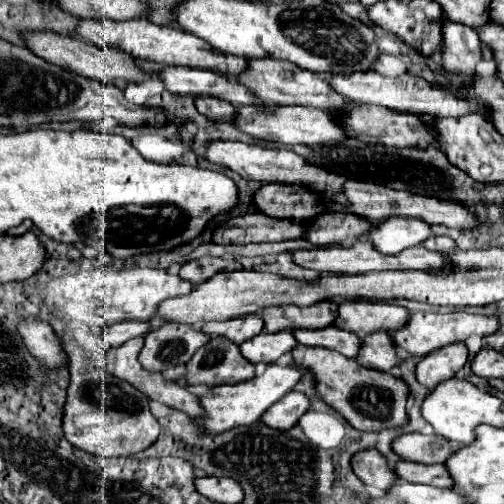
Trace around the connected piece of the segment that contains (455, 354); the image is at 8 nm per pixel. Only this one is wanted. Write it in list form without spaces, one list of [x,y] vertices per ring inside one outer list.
[[[452,343],[444,345],[426,357],[420,359],[416,365],[416,377],[422,385],[432,389],[440,379],[450,379],[458,373],[460,367],[464,367],[468,361],[468,347],[466,343]]]

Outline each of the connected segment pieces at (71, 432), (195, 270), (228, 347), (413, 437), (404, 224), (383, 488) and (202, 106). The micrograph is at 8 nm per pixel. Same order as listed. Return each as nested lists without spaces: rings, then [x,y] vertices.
[[[70,335],[64,343],[66,343],[64,349],[68,351],[68,359],[70,359],[70,365],[68,365],[70,385],[68,385],[68,395],[64,403],[62,431],[68,443],[76,449],[82,449],[86,453],[92,453],[104,459],[122,457],[122,455],[128,457],[150,447],[160,435],[160,425],[150,413],[144,393],[140,393],[128,381],[122,381],[106,373],[104,369],[92,367],[84,359],[80,345],[74,343]]]
[[[200,257],[196,261],[186,263],[180,269],[180,277],[190,283],[202,283],[214,273],[220,271],[240,271],[242,265],[236,259],[222,259],[222,257]]]
[[[224,337],[210,339],[200,347],[194,357],[186,363],[186,383],[188,385],[220,385],[220,383],[240,383],[254,377],[254,365],[240,355],[240,349]]]
[[[408,433],[400,435],[392,441],[392,451],[406,459],[416,463],[442,463],[448,453],[452,453],[448,441],[440,435],[420,435],[420,433]]]
[[[390,217],[386,221],[374,223],[366,233],[374,249],[384,255],[396,255],[406,247],[418,245],[432,235],[430,225],[420,219]]]
[[[364,449],[354,453],[350,465],[354,475],[370,489],[372,498],[384,497],[388,493],[388,487],[394,485],[396,473],[386,461],[386,457],[382,457],[376,449]]]
[[[198,97],[196,109],[206,115],[212,121],[232,121],[232,117],[238,115],[238,109],[234,105],[228,105],[226,101],[220,101],[216,97]]]

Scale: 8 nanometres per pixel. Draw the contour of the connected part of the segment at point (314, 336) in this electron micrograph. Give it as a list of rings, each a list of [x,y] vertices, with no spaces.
[[[334,325],[322,329],[294,329],[292,335],[300,345],[308,347],[324,347],[338,351],[346,357],[356,357],[356,349],[360,349],[360,337],[348,333],[344,329],[336,329]]]

